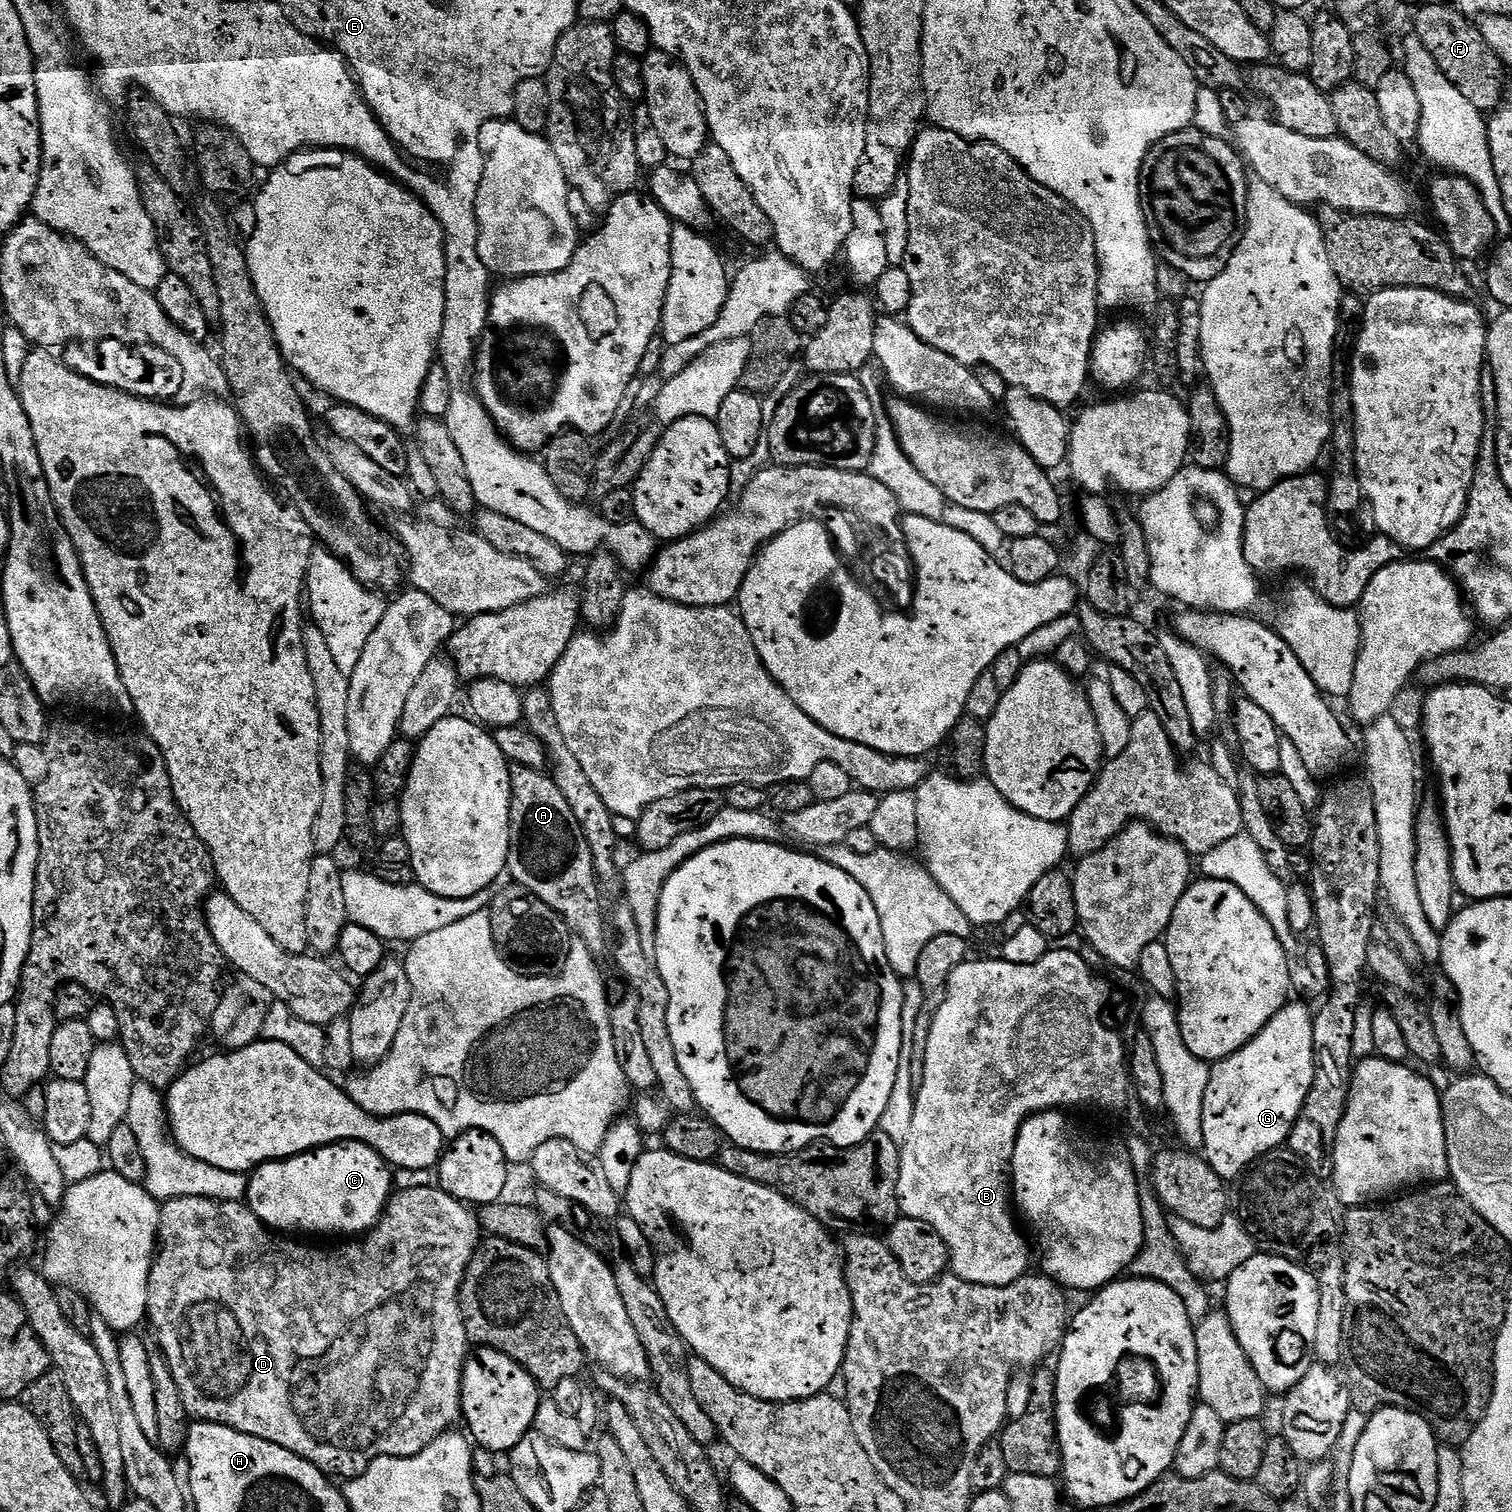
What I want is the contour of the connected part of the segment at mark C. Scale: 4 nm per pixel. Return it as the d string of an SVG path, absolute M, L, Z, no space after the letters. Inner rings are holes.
M345 1142L313 1148L289 1160L269 1160L251 1173L246 1203L263 1224L280 1234L345 1232L345 1237L367 1234L380 1222L394 1192L394 1172L379 1154L365 1144Z

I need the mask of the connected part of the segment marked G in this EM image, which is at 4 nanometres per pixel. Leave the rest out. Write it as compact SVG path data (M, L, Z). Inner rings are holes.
M1290 1002L1246 1046L1225 1060L1211 1065L1210 1082L1206 1086L1206 1102L1202 1106L1203 1159L1225 1182L1235 1181L1248 1167L1268 1152L1277 1151L1287 1141L1290 1130L1306 1102L1306 1094L1314 1082L1316 1051L1314 1050L1314 1012L1304 1004Z

